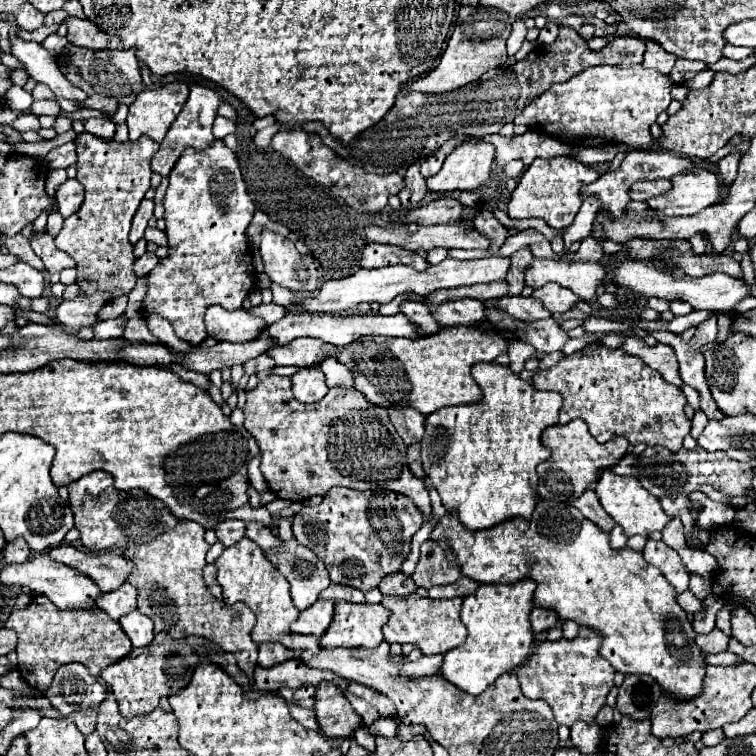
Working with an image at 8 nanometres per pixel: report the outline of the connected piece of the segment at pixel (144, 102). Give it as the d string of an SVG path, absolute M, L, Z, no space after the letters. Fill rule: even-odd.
M175 82L167 84L159 90L145 90L137 96L135 104L129 108L127 126L129 126L129 140L139 140L141 136L149 136L155 142L161 142L183 110L187 102L189 86Z

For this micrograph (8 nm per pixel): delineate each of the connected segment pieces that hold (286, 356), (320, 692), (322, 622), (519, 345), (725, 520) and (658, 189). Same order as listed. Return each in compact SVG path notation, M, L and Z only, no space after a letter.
M299 338L287 346L273 344L267 356L271 356L279 366L297 366L297 368L315 368L325 358L337 356L339 348L325 344L315 338Z
M333 682L317 686L315 716L327 738L349 738L361 726L361 716L351 708L341 688Z
M317 600L311 608L303 610L299 618L290 625L291 632L295 634L313 634L317 638L329 628L333 618L333 604L331 600Z
M523 340L509 342L509 350L507 350L507 354L509 354L509 360L511 360L509 368L511 368L515 374L519 374L519 372L523 370L523 364L525 364L525 360L527 360L527 358L531 358L531 356L533 356L533 352L535 352L535 348L533 348L531 344L523 342Z
M691 492L689 500L703 504L703 514L699 516L699 526L703 526L703 528L711 530L711 528L729 526L735 518L735 510L731 506L721 504L721 502L713 502L703 492Z
M641 180L631 186L629 196L631 196L631 200L647 200L651 196L659 196L669 190L671 190L669 180Z

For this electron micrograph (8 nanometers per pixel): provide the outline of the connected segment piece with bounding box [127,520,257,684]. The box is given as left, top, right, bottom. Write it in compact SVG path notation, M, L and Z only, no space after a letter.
M181 520L173 530L167 530L163 536L155 538L153 542L137 544L135 560L133 560L135 568L127 578L127 582L139 590L139 612L153 620L157 632L167 632L171 638L179 638L179 634L185 634L185 636L201 636L207 638L209 642L215 642L223 652L231 652L237 656L239 668L249 676L253 684L253 670L257 666L257 648L255 642L251 640L251 626L255 624L255 616L243 604L235 604L231 608L223 600L211 596L211 592L207 590L207 584L203 580L203 566L207 564L205 554L209 552L211 546L205 542L203 534L205 528L201 524Z

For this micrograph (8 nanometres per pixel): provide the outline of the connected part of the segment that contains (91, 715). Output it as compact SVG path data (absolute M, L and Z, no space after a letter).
M97 710L73 712L69 718L77 724L77 728L79 728L85 736L89 736L89 734L93 734L93 732L95 732L95 718L97 718Z

